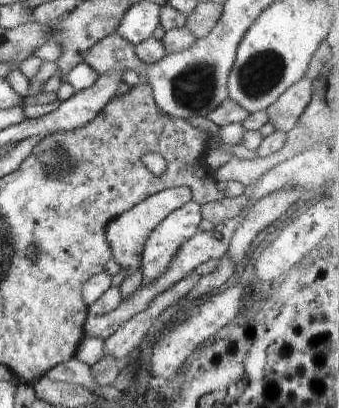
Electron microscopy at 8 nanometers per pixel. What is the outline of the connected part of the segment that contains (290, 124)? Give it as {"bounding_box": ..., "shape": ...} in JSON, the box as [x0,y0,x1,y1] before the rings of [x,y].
{"bounding_box":[242,75,313,134],"shape":[[[309,75],[299,79],[295,85],[291,85],[267,111],[254,113],[243,121],[242,126],[246,131],[260,131],[271,121],[275,131],[288,134],[299,121],[299,117],[305,111],[313,97],[312,78]]]}

